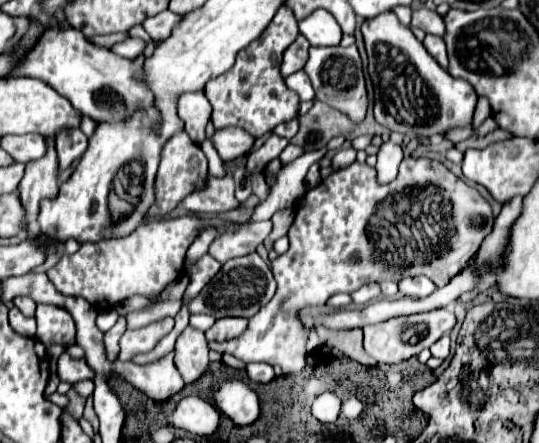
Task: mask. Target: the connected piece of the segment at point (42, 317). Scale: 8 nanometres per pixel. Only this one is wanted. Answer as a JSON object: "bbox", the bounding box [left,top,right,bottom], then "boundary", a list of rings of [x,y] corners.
{"bbox":[36,305,76,341],"boundary":[[[36,305],[36,321],[38,321],[38,333],[36,337],[46,341],[74,341],[76,339],[76,327],[72,315],[54,305]]]}

